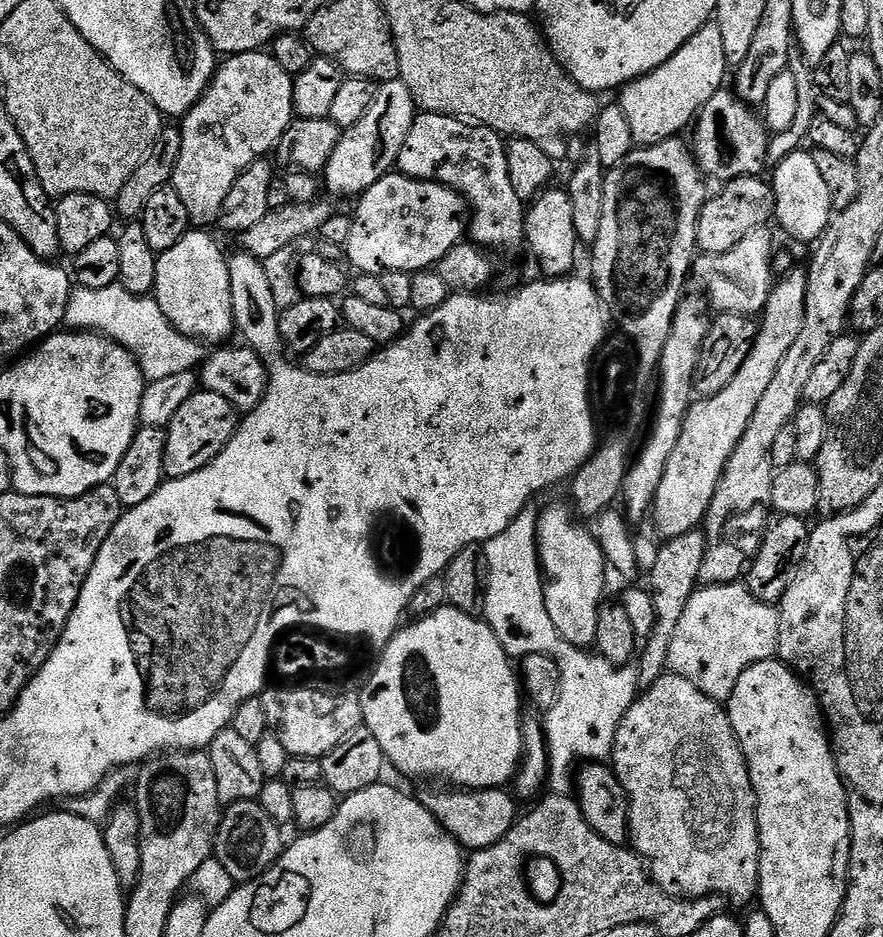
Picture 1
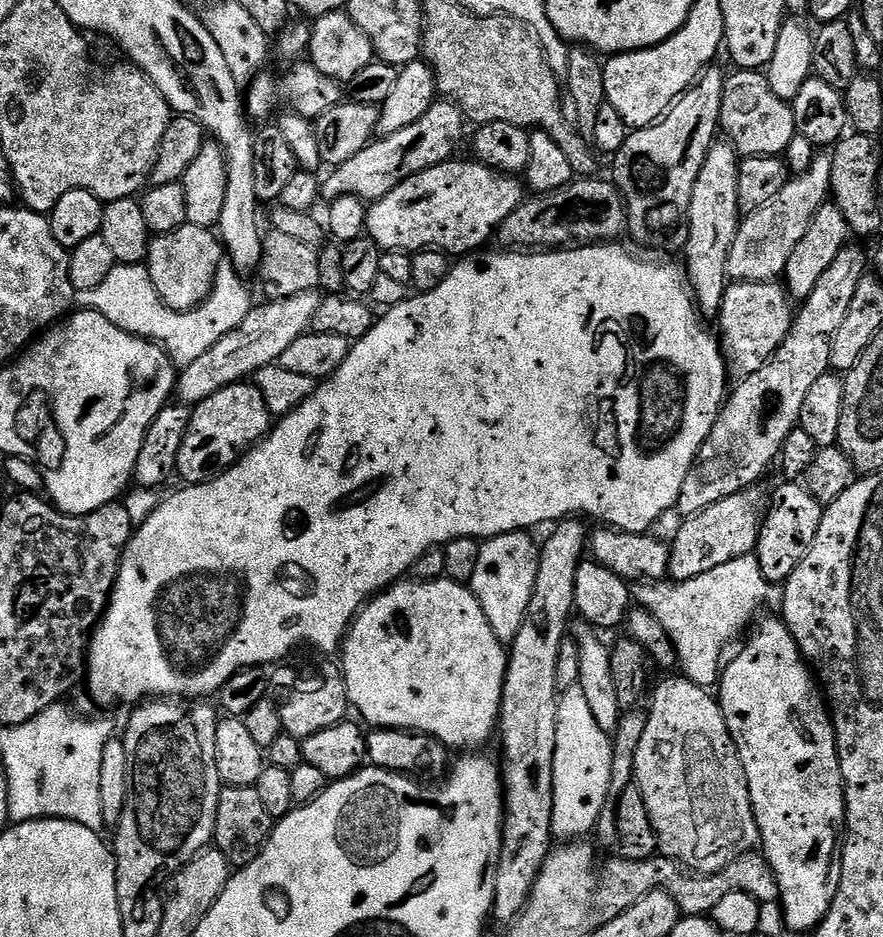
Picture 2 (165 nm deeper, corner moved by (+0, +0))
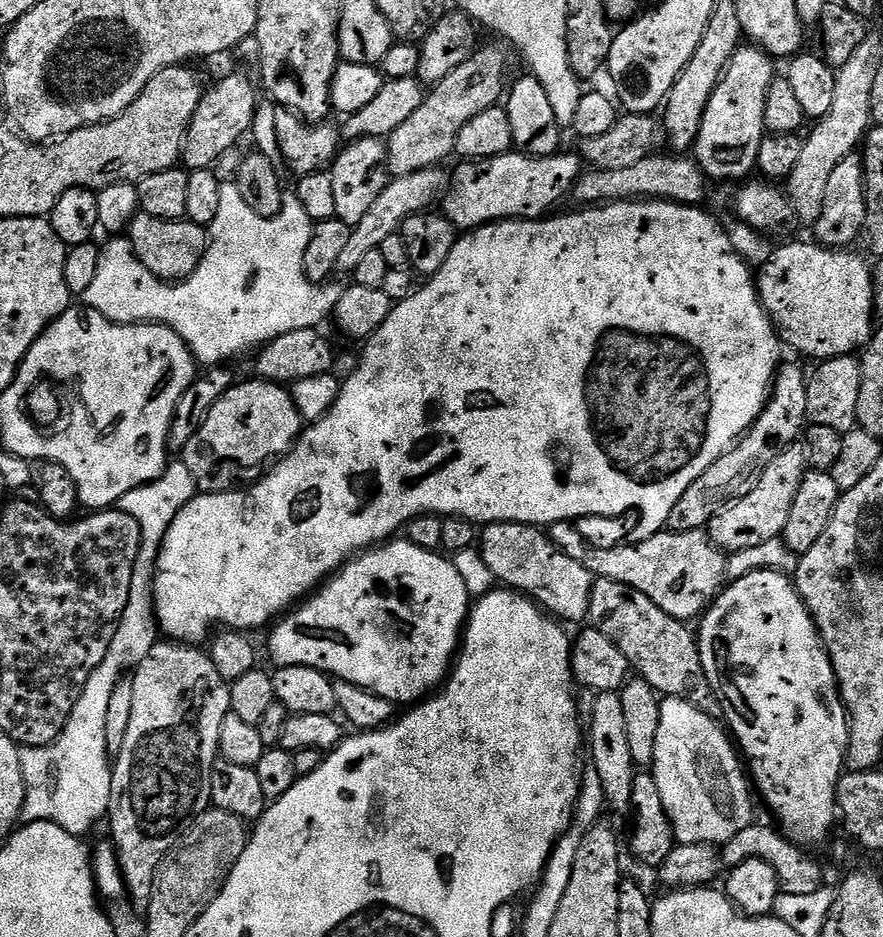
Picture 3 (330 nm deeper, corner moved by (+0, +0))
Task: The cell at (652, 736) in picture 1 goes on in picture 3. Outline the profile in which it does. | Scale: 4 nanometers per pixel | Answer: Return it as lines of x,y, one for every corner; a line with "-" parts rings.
669,696
661,699
660,709
662,718
658,718
658,738
654,738
654,762
650,771
658,782
658,794
662,794
662,802
666,805
666,814
672,823
676,842
722,846
754,822
753,793
750,791
750,780
746,775
745,765
729,733
723,727
720,729
713,717
698,710
698,706
690,706
690,702
682,698

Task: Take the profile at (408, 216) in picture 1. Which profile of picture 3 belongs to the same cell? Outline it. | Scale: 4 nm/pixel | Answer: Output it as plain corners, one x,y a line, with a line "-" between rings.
515,150
496,156
493,160
479,161
475,166
460,168
450,180
450,187
443,193
442,215
458,230
481,228
484,224
496,224
499,220
539,220
547,217
559,200
568,200
582,175
582,160
579,155
524,156

